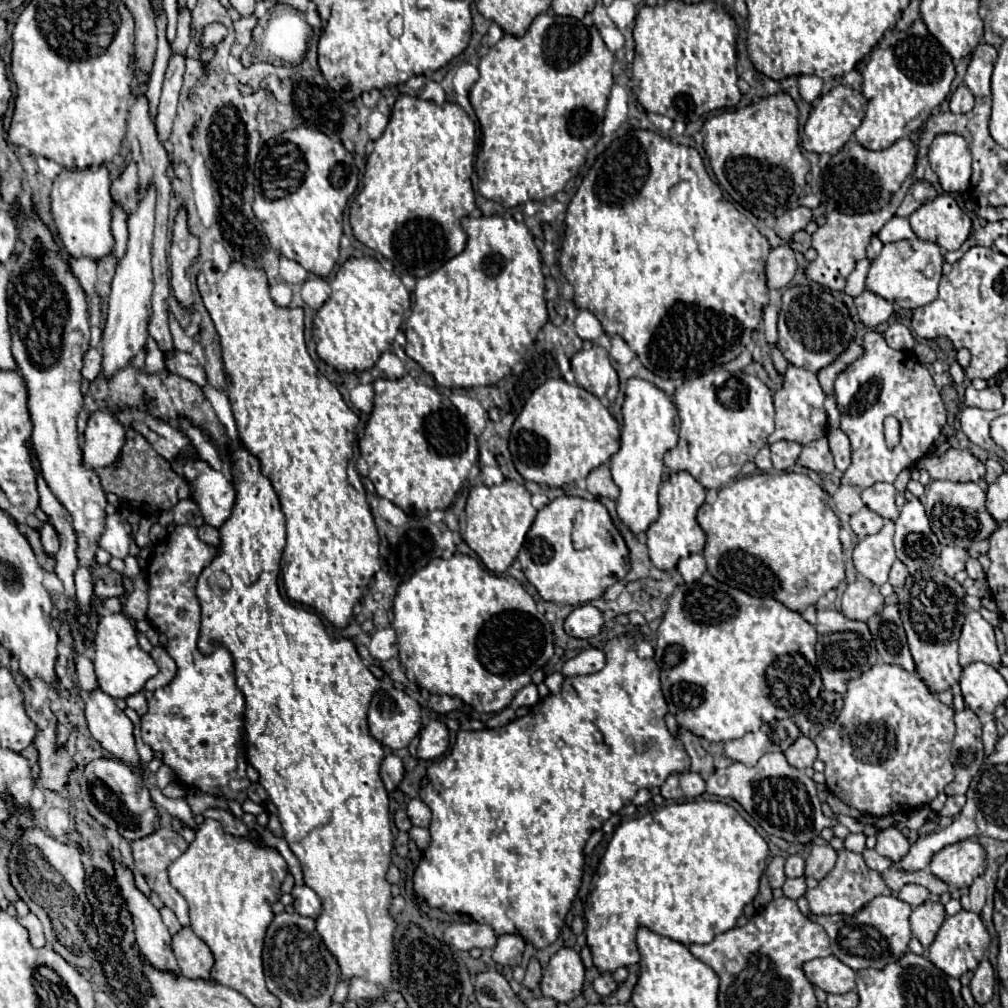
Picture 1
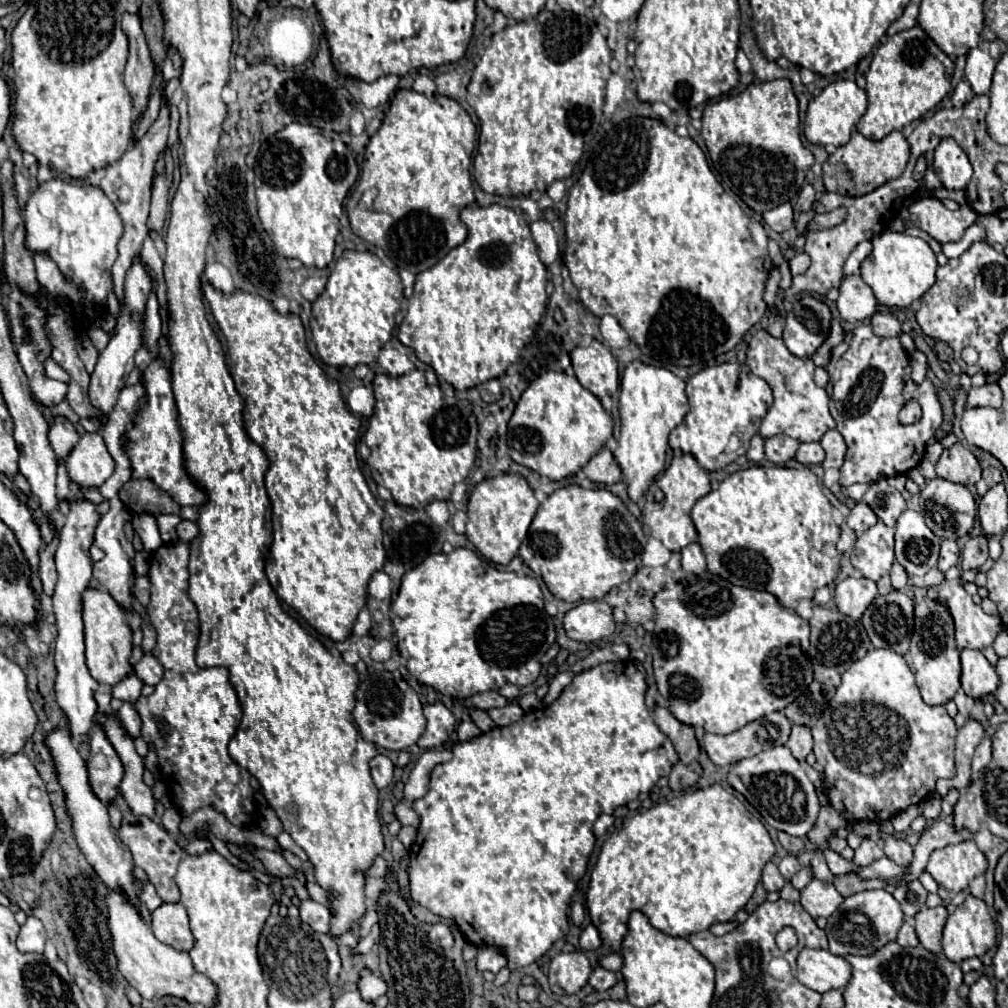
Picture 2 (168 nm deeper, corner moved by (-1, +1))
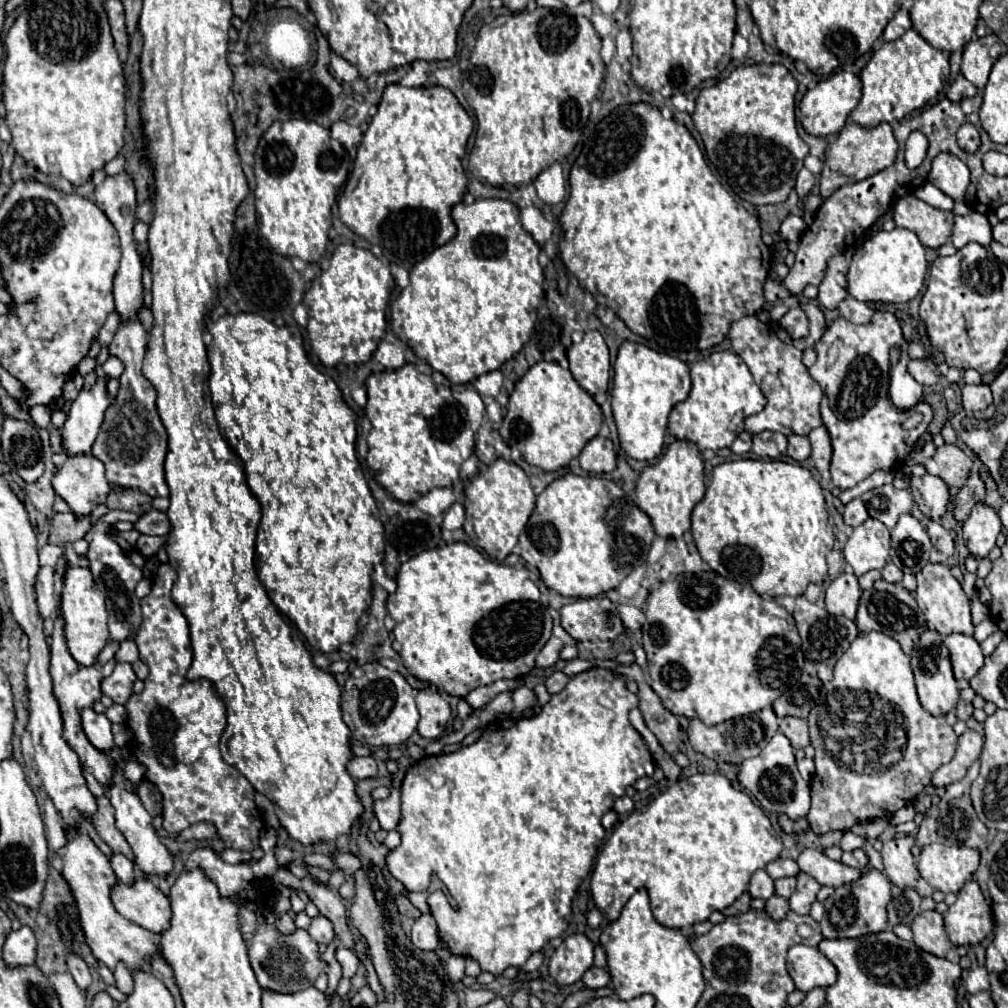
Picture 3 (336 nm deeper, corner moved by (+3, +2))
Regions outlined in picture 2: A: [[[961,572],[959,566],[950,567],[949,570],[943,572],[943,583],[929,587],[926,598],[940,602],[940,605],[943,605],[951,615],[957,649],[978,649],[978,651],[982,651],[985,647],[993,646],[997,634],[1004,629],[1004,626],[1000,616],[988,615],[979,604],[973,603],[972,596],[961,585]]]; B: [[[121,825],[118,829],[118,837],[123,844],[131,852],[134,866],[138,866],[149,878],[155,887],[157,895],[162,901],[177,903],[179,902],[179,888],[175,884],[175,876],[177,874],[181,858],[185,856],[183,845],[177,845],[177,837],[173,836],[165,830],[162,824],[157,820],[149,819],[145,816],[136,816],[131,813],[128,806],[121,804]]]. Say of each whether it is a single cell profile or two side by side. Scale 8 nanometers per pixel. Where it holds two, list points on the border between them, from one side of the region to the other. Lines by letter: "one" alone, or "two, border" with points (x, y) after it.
A: one
B: one

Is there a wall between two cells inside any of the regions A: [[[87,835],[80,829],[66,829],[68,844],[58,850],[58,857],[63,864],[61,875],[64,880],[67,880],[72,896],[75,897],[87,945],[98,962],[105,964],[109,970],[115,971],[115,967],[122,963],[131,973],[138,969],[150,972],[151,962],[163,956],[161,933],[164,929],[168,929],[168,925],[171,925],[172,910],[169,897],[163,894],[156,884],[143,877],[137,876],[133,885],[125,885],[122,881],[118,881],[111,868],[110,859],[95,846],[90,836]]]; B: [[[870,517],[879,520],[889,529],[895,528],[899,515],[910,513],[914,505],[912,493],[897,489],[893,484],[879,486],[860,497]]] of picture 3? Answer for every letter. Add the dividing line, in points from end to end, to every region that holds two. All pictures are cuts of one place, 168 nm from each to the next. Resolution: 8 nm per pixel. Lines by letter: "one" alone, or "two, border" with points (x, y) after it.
A: two, border (118, 881), (110, 891), (110, 900), (114, 907), (132, 923), (160, 933)
B: one

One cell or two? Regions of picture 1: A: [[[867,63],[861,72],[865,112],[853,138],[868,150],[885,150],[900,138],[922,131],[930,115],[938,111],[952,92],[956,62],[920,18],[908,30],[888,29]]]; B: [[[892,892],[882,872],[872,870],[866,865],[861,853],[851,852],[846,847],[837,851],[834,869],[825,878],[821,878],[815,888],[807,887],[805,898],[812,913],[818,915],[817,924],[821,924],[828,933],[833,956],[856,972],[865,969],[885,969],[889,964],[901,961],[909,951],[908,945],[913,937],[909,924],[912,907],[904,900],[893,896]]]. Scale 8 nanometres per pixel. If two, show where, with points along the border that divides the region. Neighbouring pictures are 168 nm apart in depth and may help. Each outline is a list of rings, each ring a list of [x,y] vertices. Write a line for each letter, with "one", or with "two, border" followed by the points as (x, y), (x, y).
A: one
B: two, border (891, 895), (880, 894), (850, 914), (818, 915)

